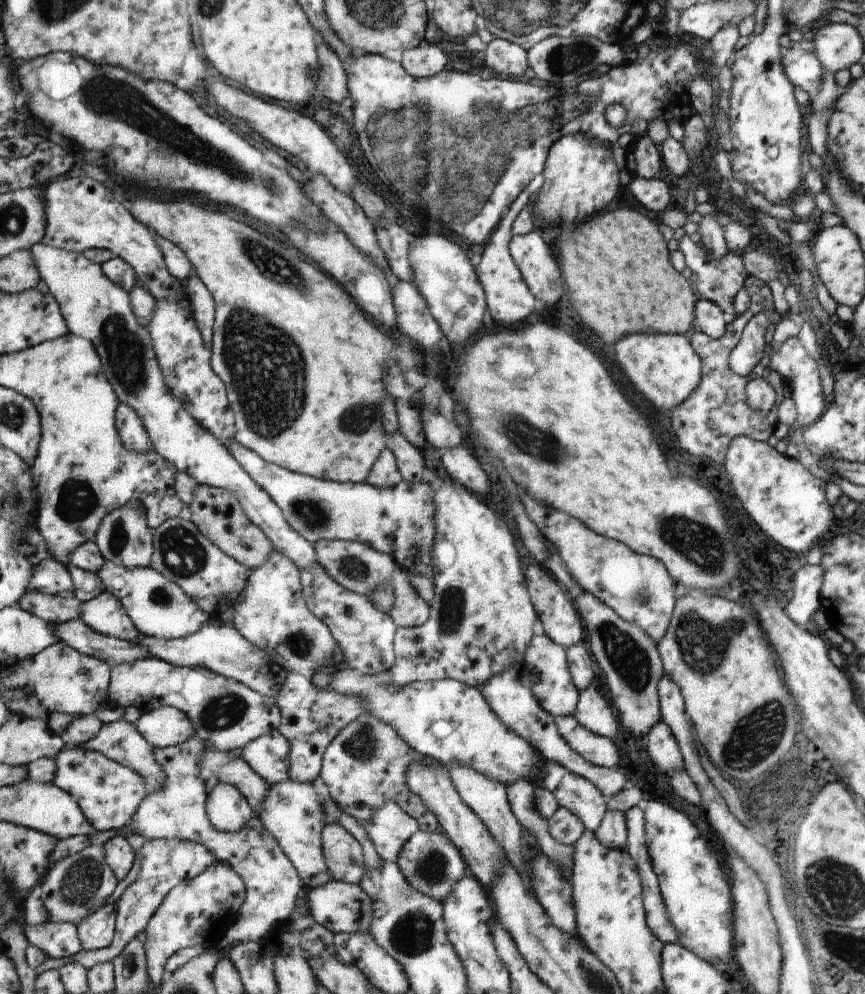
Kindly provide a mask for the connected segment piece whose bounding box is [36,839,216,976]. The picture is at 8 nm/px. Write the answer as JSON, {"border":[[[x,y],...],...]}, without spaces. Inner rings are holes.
{"border":[[[156,839],[156,840],[146,840],[144,842],[144,846],[142,846],[141,850],[141,858],[142,864],[140,864],[140,874],[138,874],[138,878],[126,888],[124,894],[122,894],[121,899],[117,902],[116,908],[116,917],[118,918],[115,922],[115,930],[116,934],[114,934],[114,940],[112,940],[112,944],[107,948],[97,949],[97,950],[80,950],[80,953],[74,954],[74,956],[55,959],[48,958],[38,966],[37,976],[40,974],[44,974],[44,972],[48,972],[48,970],[59,970],[65,964],[71,964],[73,962],[77,962],[81,964],[83,967],[86,967],[88,972],[92,969],[92,966],[108,962],[114,961],[122,952],[124,948],[134,939],[145,932],[147,928],[148,922],[150,922],[150,918],[156,913],[156,910],[160,907],[160,904],[164,901],[166,894],[182,882],[184,879],[195,878],[199,876],[211,866],[215,861],[215,856],[212,852],[209,852],[204,846],[200,844],[189,842],[189,841],[180,841],[177,839]]]}

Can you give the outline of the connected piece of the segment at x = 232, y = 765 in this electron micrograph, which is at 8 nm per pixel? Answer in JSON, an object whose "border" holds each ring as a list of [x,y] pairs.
{"border":[[[205,748],[200,766],[206,776],[214,776],[216,780],[224,784],[232,784],[244,798],[248,800],[252,810],[260,810],[262,802],[266,800],[269,785],[263,780],[236,752],[218,752]]]}

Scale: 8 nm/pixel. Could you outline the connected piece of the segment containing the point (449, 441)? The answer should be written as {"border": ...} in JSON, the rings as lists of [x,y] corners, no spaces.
{"border":[[[422,414],[424,434],[430,446],[441,452],[461,446],[462,432],[455,421],[449,422],[440,414]]]}

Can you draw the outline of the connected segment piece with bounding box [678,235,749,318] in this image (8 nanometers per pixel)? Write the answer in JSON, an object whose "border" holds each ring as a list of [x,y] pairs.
{"border":[[[687,235],[680,238],[678,248],[680,248],[680,252],[682,252],[684,258],[686,258],[686,266],[696,274],[696,280],[698,278],[695,285],[700,291],[702,298],[715,302],[729,318],[738,316],[733,309],[734,297],[743,287],[744,281],[747,280],[749,276],[738,253],[729,251],[722,260],[714,260],[705,247],[700,247],[695,242],[692,242]]]}

